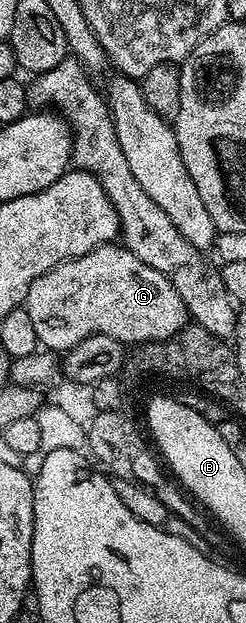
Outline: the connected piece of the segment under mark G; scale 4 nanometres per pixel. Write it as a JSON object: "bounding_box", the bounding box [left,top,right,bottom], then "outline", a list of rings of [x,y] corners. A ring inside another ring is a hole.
{"bounding_box":[23,245,187,353],"outline":[[[124,245],[97,247],[78,259],[52,267],[31,285],[23,306],[35,325],[40,346],[54,353],[64,353],[92,335],[115,337],[126,345],[154,343],[177,335],[187,323],[187,312],[175,285],[159,269],[151,269],[151,265],[139,261]]]}

